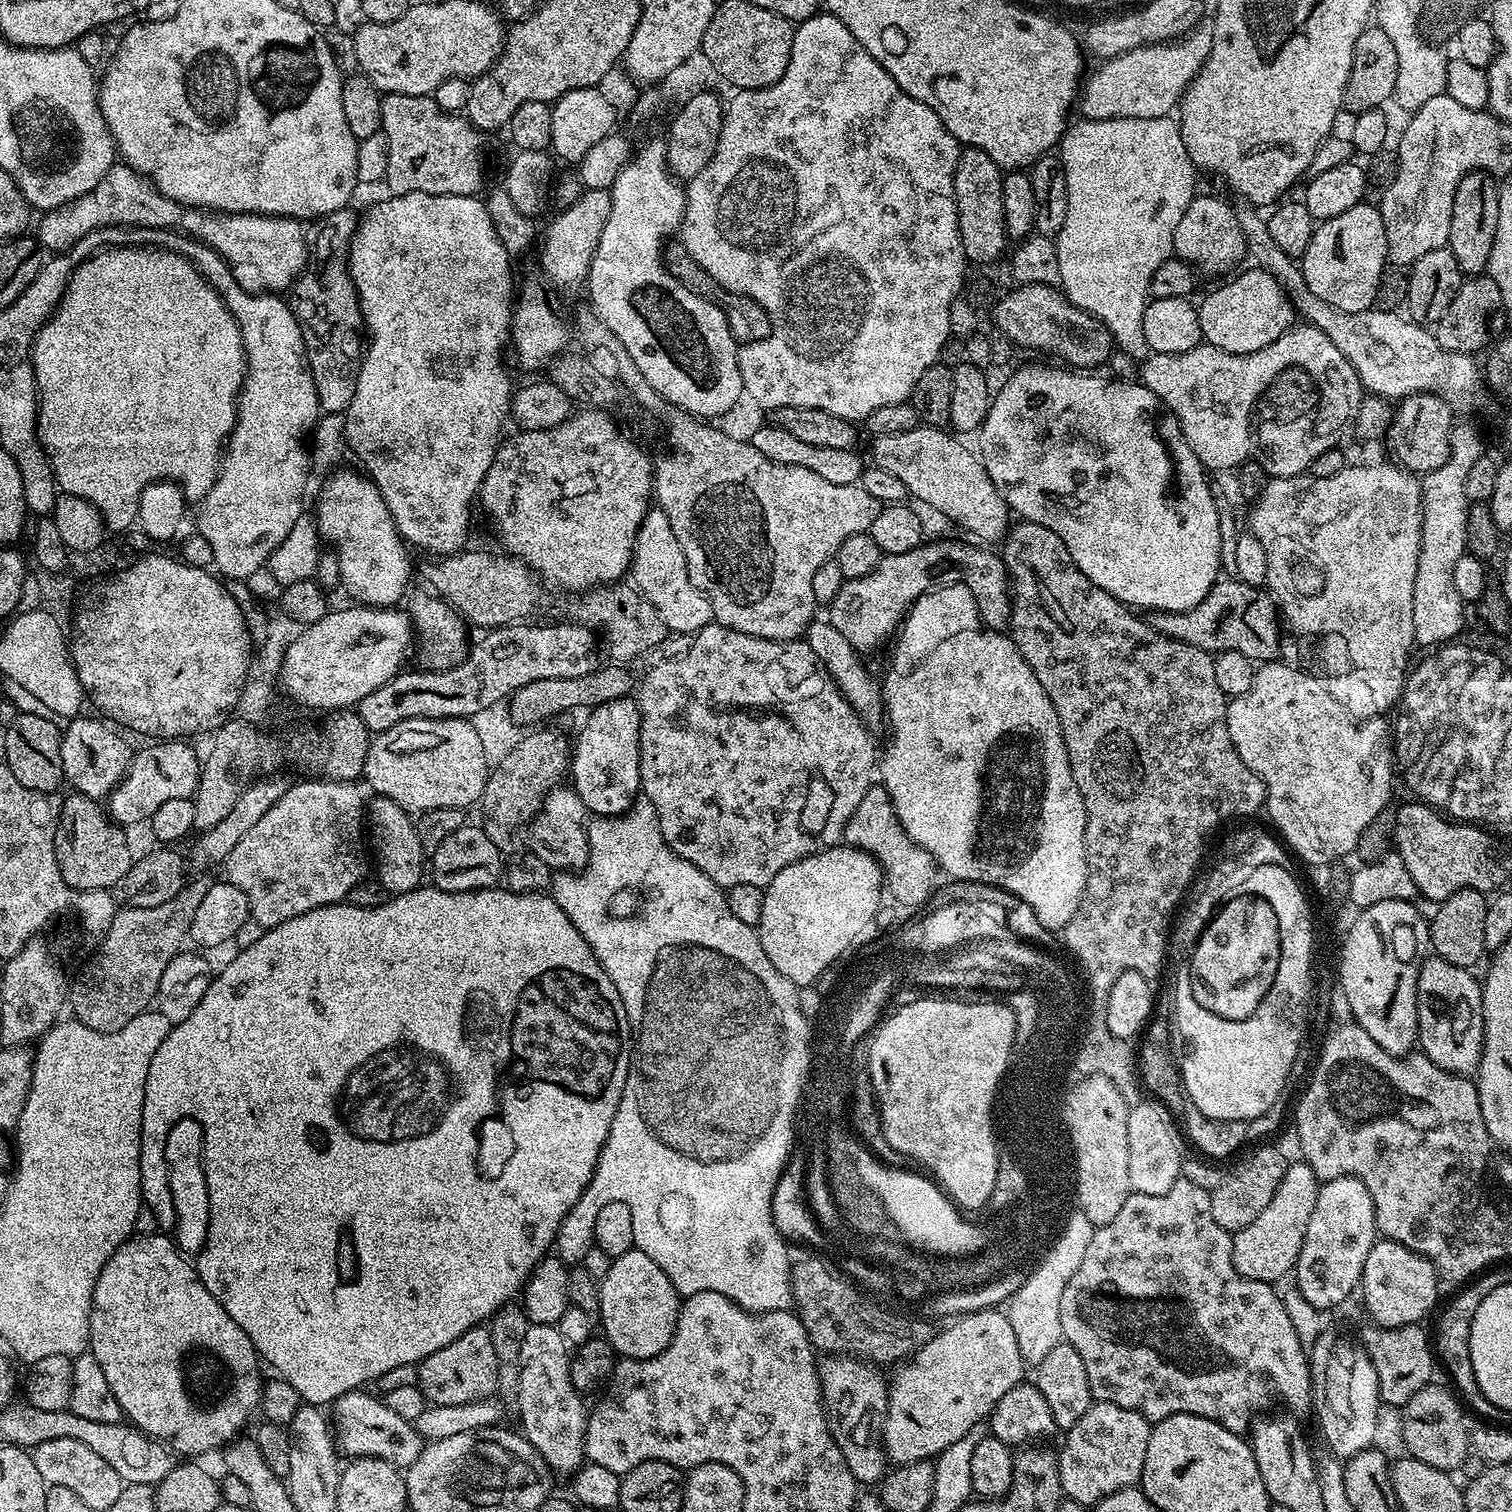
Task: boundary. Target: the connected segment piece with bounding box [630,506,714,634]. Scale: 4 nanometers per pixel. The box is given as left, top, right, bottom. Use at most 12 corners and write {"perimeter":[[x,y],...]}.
{"perimeter":[[649,507],[631,579],[669,633],[713,623],[670,518]]}

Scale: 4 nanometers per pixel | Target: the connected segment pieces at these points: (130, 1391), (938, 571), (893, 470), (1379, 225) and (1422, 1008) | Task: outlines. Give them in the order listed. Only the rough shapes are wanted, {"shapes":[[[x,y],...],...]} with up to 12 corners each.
{"shapes":[[[168,1234],[92,1295],[121,1413],[184,1458],[262,1404],[262,1361]],[[956,540],[881,555],[826,616],[857,653],[893,639],[928,579],[966,582],[1000,630],[1003,559]],[[959,435],[875,437],[871,463],[909,497],[1003,541],[1010,509]],[[1375,203],[1317,223],[1304,281],[1338,310],[1367,312],[1389,263]],[[1432,954],[1418,974],[1418,1048],[1475,1073],[1484,989]]]}

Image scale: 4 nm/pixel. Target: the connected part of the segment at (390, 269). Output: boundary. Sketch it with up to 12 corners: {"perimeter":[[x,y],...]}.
{"perimeter":[[389,195],[348,277],[351,455],[429,557],[502,443],[512,268],[483,199]]}

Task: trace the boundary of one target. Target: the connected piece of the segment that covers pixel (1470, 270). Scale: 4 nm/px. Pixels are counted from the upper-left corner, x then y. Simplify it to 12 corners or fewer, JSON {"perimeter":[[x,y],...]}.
{"perimeter":[[1481,170],[1454,190],[1447,248],[1479,276],[1498,230],[1500,184]]}

